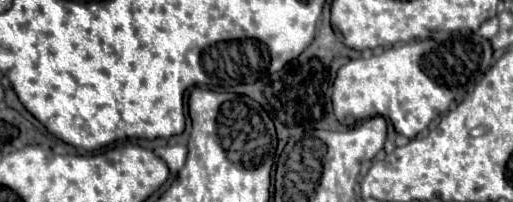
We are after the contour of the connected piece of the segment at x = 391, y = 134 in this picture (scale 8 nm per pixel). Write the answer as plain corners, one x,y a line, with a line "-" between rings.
389,122
387,126
387,140
384,144
385,153
391,154
395,150
395,148
399,148
400,146
403,146
405,144
409,144
411,140
398,134
392,123

